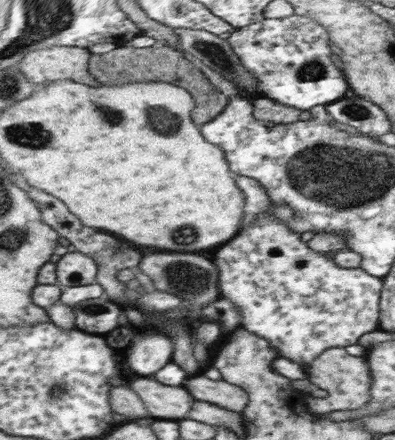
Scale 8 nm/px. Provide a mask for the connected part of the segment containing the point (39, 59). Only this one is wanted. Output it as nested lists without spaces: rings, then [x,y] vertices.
[[[44,47],[21,59],[17,71],[30,77],[30,83],[35,87],[48,87],[56,79],[72,79],[98,87],[101,83],[90,73],[91,56],[84,47]]]

